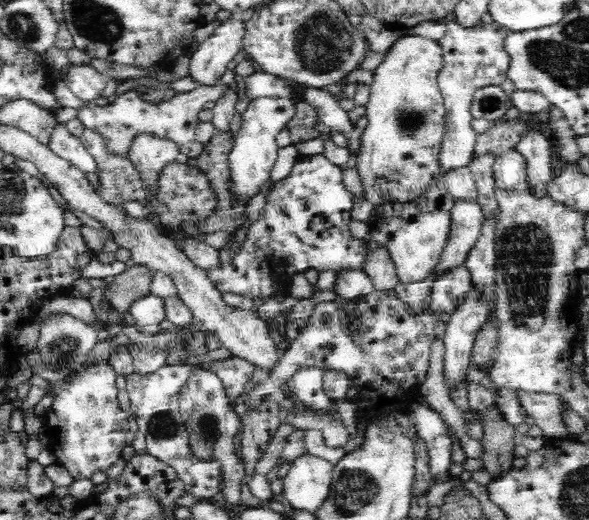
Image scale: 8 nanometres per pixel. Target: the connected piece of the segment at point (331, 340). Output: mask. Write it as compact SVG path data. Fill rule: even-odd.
M389 289L386 292L374 290L352 300L337 296L332 301L319 302L311 315L310 322L300 328L298 337L290 343L290 348L282 352L278 362L269 370L266 380L246 394L244 402L247 408L256 408L264 402L266 396L278 396L286 390L300 368L342 370L352 380L352 386L360 390L360 396L352 399L355 403L357 435L349 436L348 443L343 446L345 452L361 447L365 441L365 430L370 424L382 418L394 419L414 443L414 484L411 485L410 495L414 497L428 494L433 484L429 451L425 441L417 434L409 404L410 398L412 402L417 399L418 384L426 380L431 345L436 339L434 326L441 316L427 309L410 312L407 304L398 298L397 292Z

